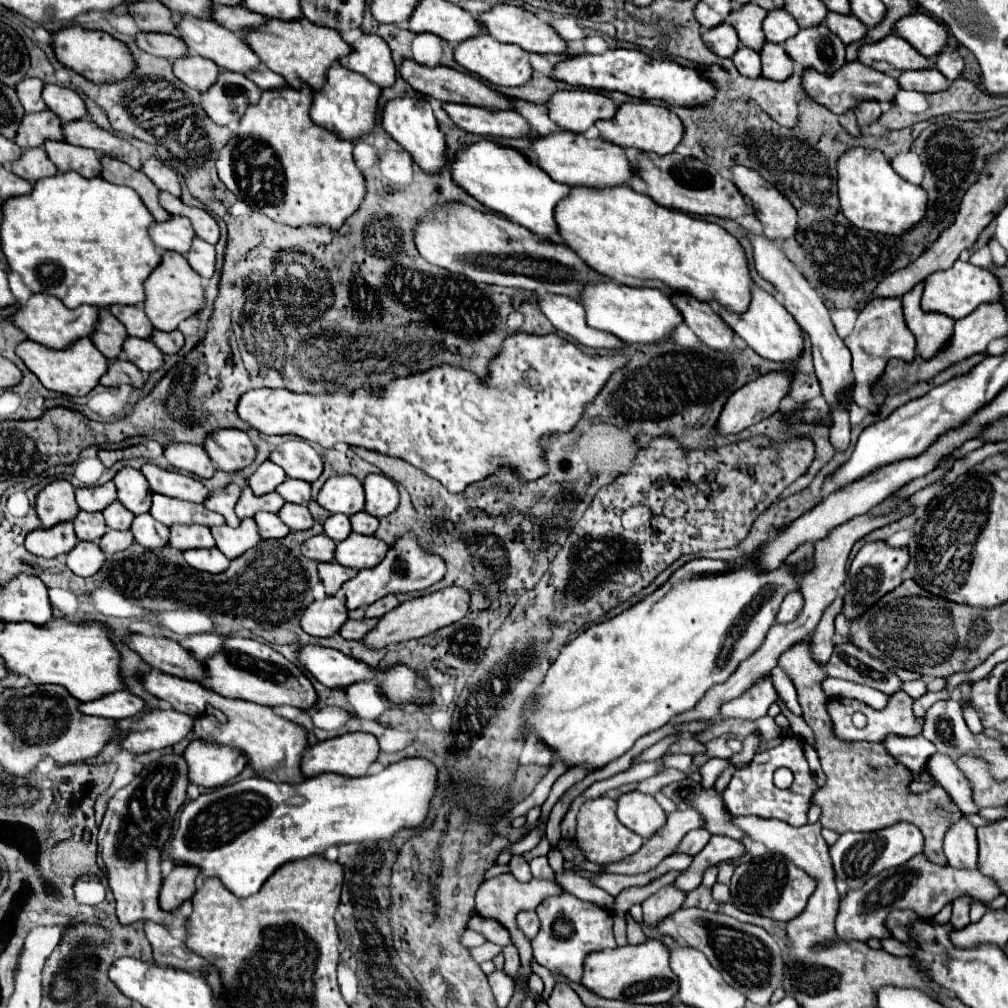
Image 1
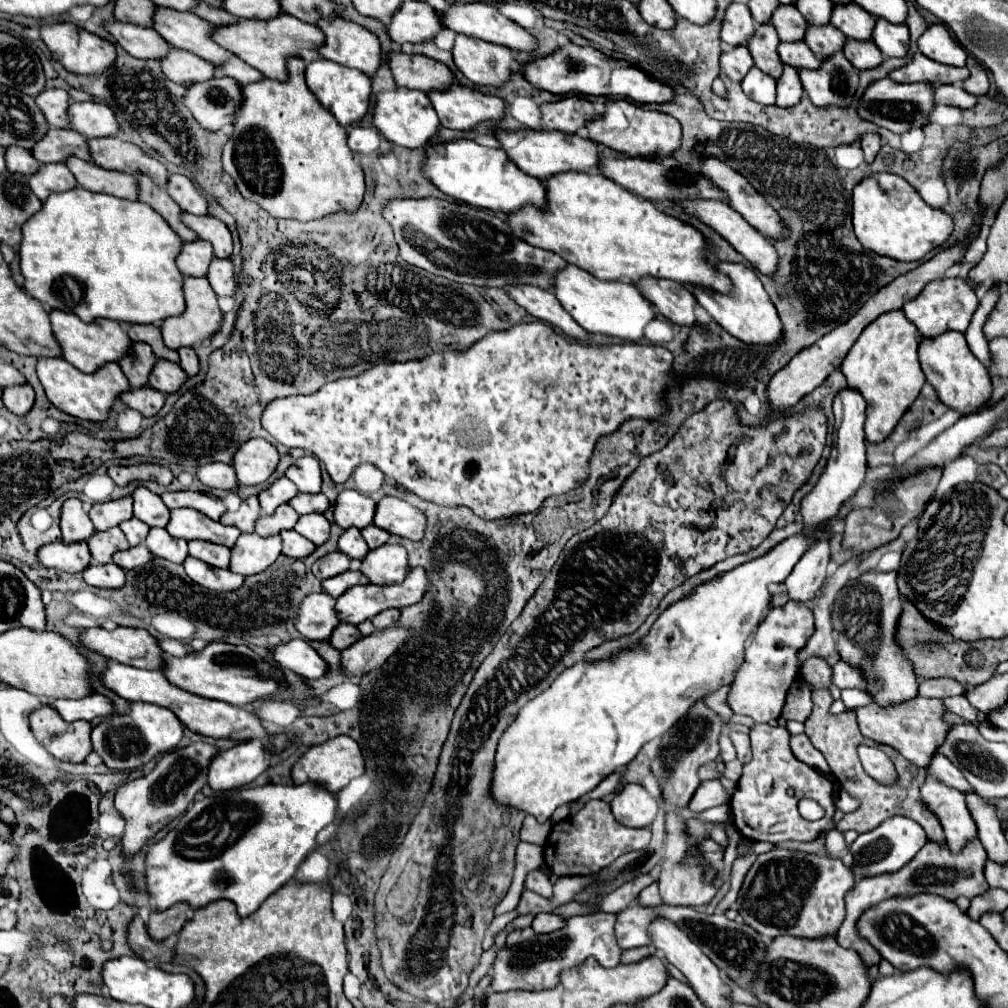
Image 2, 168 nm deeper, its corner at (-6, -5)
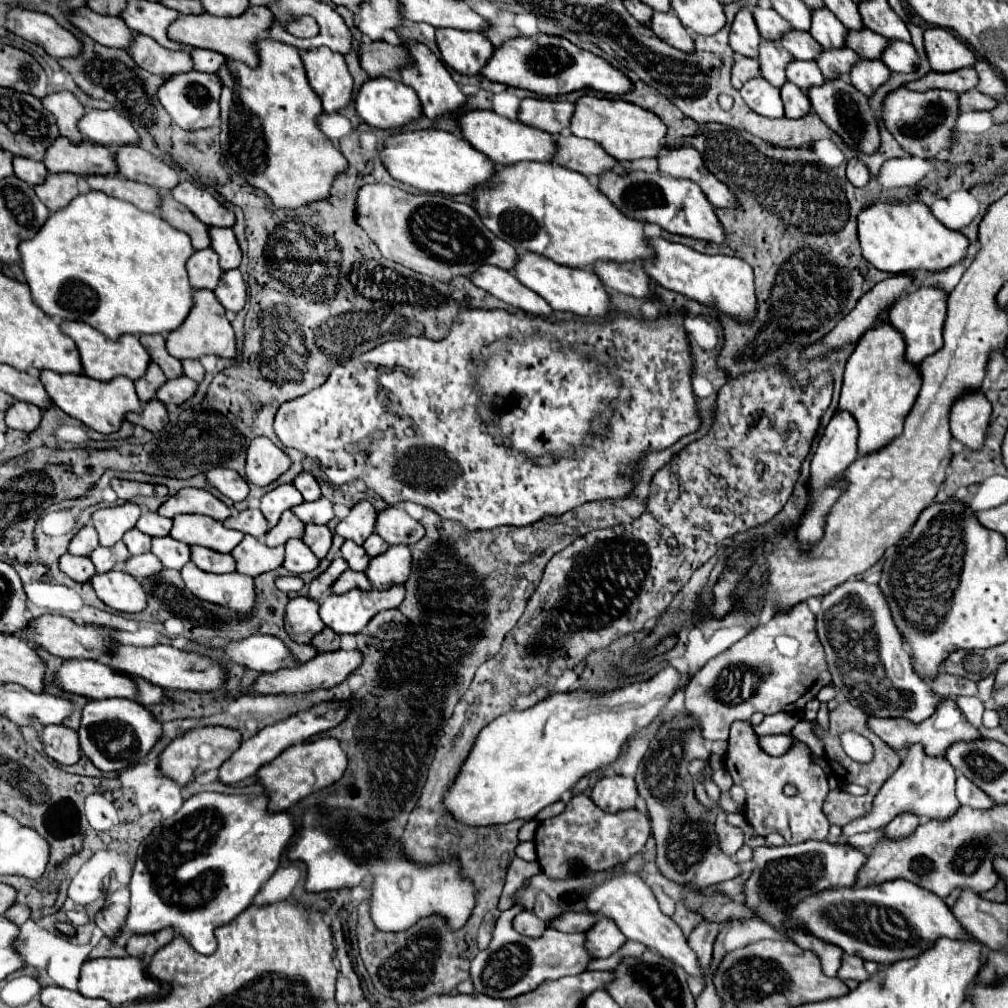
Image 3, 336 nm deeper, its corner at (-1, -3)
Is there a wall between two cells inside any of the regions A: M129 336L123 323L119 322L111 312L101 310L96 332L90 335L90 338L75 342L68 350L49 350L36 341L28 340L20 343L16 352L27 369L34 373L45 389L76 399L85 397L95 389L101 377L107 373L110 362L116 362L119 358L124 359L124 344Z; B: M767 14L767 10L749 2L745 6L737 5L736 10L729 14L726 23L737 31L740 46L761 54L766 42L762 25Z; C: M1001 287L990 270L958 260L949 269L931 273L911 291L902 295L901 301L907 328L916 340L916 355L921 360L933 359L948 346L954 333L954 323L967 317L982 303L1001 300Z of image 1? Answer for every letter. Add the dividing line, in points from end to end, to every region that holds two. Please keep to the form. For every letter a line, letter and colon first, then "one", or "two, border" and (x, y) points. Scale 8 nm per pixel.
A: two, border (90, 338), (92, 344), (109, 362)
B: one
C: two, border (922, 281), (920, 307), (925, 312), (941, 312), (955, 320)

